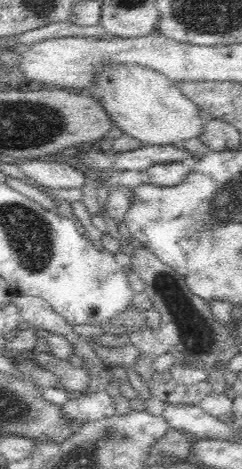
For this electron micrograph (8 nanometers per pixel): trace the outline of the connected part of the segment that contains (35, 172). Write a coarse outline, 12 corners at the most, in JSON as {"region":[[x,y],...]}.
{"region":[[24,161],[24,175],[47,189],[84,188],[75,164]]}

